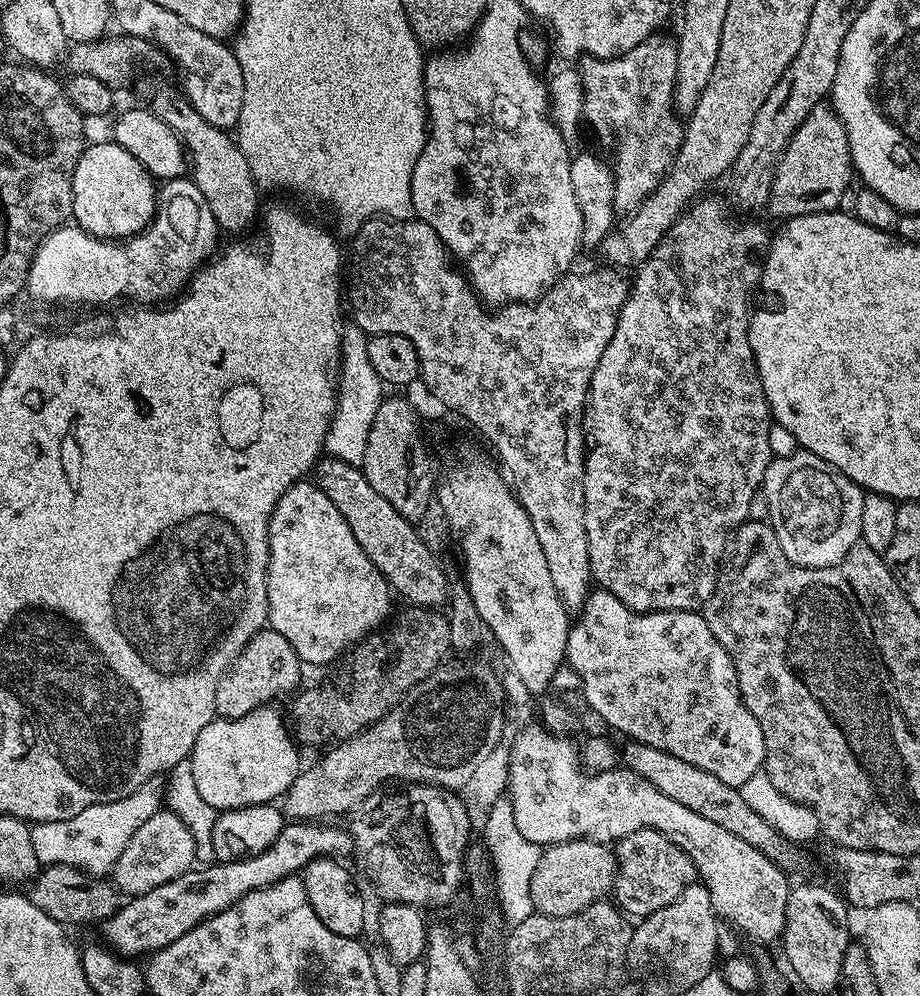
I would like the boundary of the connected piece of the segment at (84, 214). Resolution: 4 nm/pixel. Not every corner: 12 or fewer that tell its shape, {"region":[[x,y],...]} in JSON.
{"region":[[115,142],[89,143],[71,219],[127,240],[156,212],[153,176]]}

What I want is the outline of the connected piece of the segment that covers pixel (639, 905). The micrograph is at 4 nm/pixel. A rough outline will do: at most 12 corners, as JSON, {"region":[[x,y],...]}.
{"region":[[666,834],[615,841],[614,900],[629,917],[670,906],[697,883]]}

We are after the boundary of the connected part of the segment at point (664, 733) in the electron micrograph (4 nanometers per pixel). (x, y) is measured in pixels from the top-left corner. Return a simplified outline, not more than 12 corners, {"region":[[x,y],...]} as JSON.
{"region":[[589,591],[564,658],[614,731],[739,789],[762,726],[699,611]]}

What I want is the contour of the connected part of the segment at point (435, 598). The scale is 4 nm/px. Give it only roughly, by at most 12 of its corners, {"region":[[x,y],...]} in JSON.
{"region":[[357,465],[314,480],[397,597],[449,599],[444,568]]}

